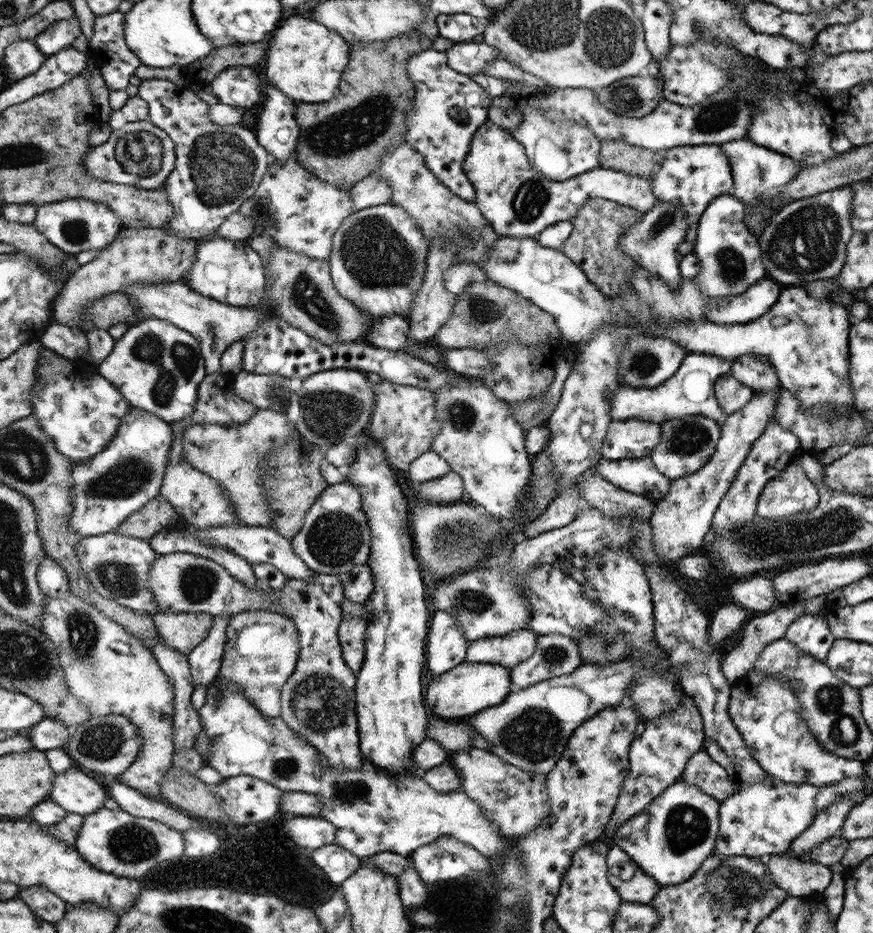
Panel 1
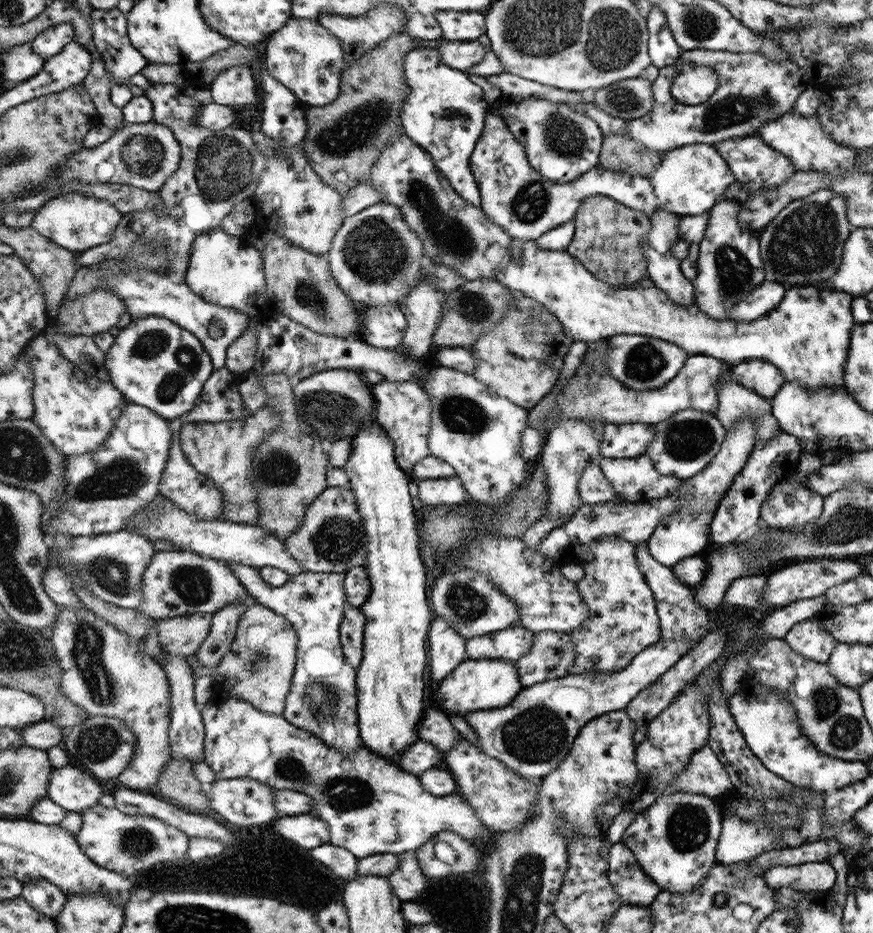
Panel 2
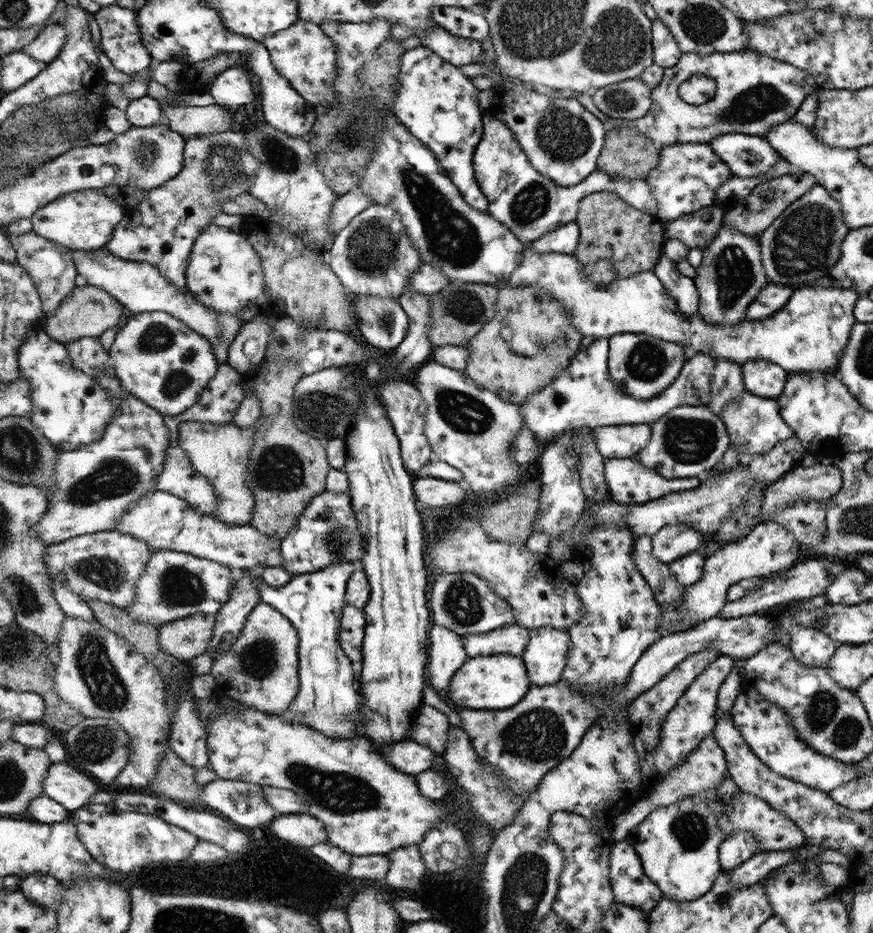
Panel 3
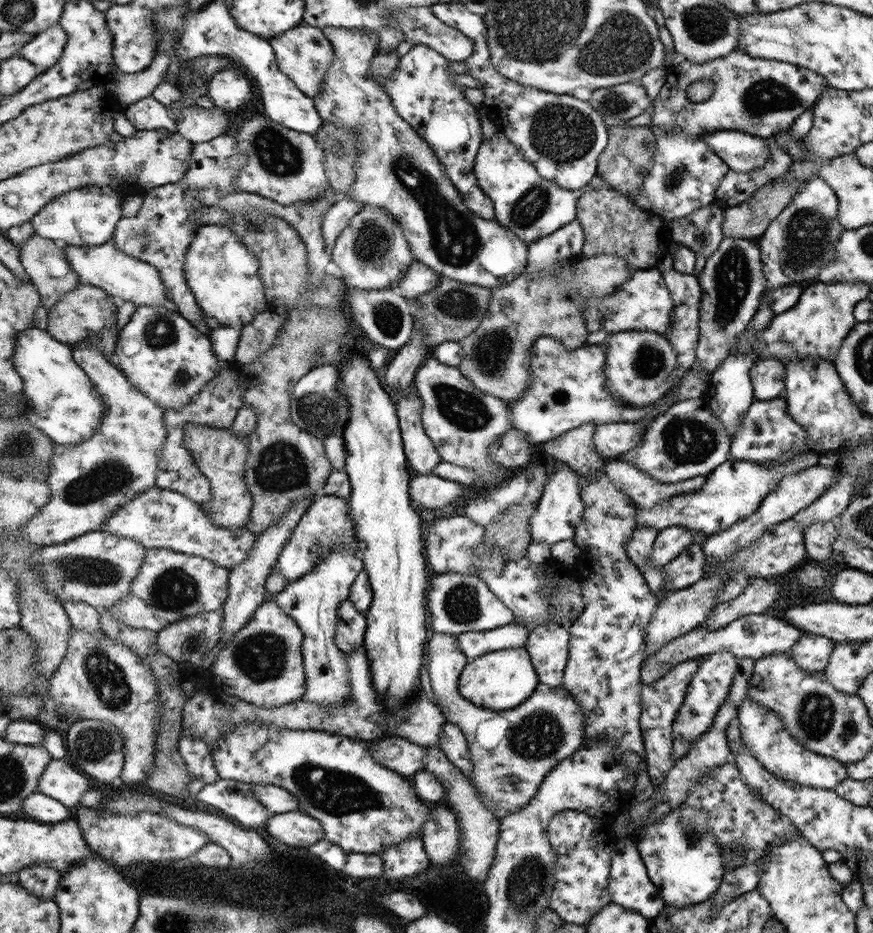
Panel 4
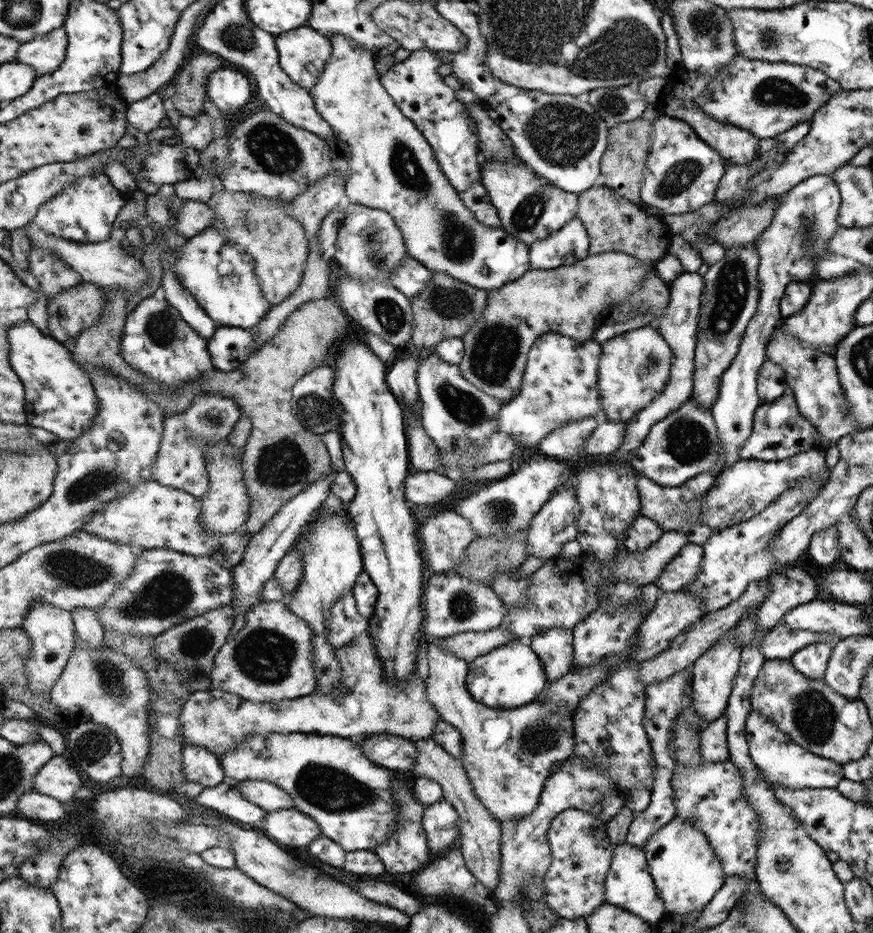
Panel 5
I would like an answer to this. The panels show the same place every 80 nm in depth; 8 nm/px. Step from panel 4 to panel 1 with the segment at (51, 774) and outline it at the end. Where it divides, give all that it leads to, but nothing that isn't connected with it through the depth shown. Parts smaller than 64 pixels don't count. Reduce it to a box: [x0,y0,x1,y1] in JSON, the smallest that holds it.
[49,766,106,815]

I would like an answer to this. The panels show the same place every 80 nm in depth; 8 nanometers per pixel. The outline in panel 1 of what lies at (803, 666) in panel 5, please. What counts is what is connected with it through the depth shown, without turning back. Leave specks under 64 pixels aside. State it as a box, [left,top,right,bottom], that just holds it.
[784,612,835,662]

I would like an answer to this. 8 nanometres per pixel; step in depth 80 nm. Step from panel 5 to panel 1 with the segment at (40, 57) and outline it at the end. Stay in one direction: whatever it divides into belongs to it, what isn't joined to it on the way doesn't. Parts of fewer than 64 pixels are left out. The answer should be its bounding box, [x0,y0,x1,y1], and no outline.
[33,15,82,58]

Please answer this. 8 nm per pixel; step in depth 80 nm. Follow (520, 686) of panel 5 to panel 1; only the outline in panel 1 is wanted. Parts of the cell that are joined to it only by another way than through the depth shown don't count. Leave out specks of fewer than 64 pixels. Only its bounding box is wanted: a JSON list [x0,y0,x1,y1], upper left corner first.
[426,662,512,720]

